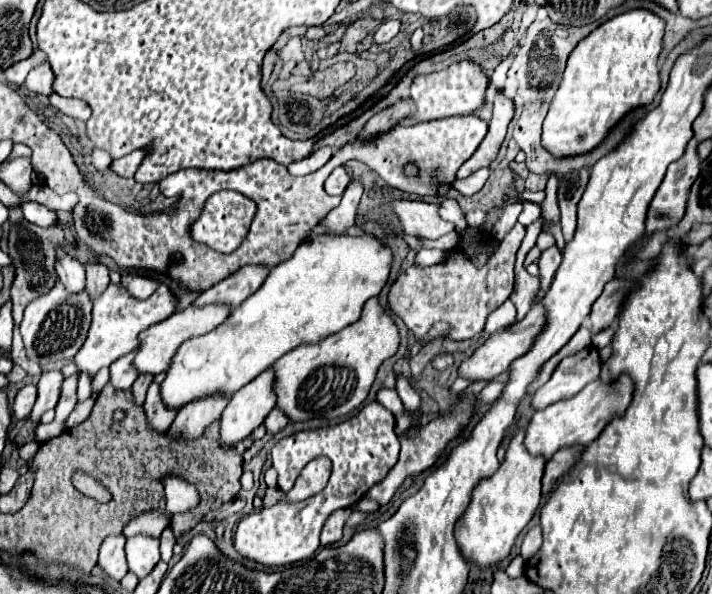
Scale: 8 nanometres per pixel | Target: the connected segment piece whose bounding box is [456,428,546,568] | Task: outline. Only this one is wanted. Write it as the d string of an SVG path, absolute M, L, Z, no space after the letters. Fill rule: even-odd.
M520 428L512 436L510 446L506 450L506 460L500 464L492 478L476 486L476 490L472 492L470 506L456 526L456 540L462 548L464 558L480 568L492 568L510 554L516 536L532 520L540 504L546 458L532 456L524 446L524 436L524 428Z

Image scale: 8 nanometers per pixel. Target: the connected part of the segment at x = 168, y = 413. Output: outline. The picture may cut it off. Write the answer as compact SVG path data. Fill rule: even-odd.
M162 374L156 376L154 382L150 384L148 394L146 394L146 402L144 402L144 410L156 430L168 430L178 414L178 408L168 408L164 404L164 400L160 396L160 382L162 382Z

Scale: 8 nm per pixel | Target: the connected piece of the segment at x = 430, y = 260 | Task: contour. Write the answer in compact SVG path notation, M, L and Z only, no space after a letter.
M422 248L415 257L415 264L418 266L430 266L438 264L442 257L442 251L439 249Z

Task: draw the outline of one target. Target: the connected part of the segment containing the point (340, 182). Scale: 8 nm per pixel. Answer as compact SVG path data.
M339 166L326 179L324 189L329 195L342 195L349 183L350 178L346 170L343 166Z

